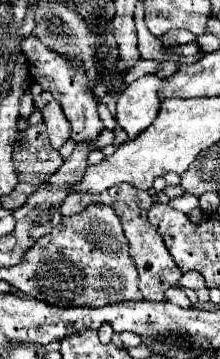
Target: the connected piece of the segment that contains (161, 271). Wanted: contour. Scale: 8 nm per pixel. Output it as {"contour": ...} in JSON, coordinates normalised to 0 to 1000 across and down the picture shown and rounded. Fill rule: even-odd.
{"contour":[[[541,513],[541,518],[514,518],[514,524],[486,524],[477,535],[450,535],[450,540],[386,540],[386,535],[332,535],[314,540],[314,552],[286,563],[277,574],[277,591],[286,596],[350,596],[368,591],[386,574],[405,568],[486,568],[523,585],[532,607],[550,613],[550,630],[559,630],[559,646],[586,669],[586,702],[595,702],[595,719],[623,741],[623,758],[632,758],[632,808],[650,819],[650,836],[695,836],[695,841],[723,841],[741,836],[741,819],[750,808],[768,808],[777,797],[805,791],[805,780],[823,774],[823,752],[805,747],[805,735],[786,730],[782,713],[768,713],[750,680],[732,674],[732,657],[695,641],[695,630],[668,618],[668,591],[677,591],[677,574],[686,574],[686,546],[650,529],[623,529],[605,524],[595,513]]]}

